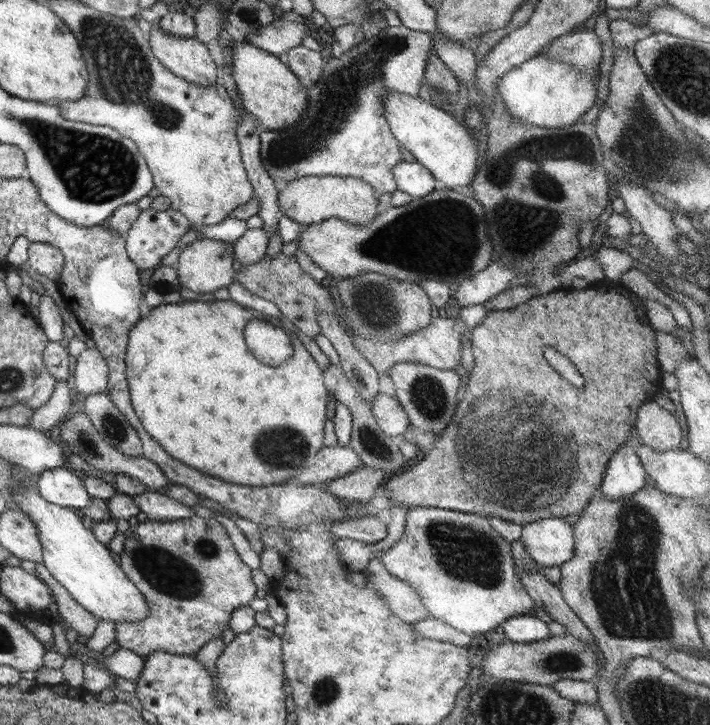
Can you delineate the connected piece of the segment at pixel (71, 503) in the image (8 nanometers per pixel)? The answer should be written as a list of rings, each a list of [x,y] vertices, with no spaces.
[[[68,465],[41,472],[36,488],[44,501],[57,506],[84,509],[91,504],[84,481]]]

